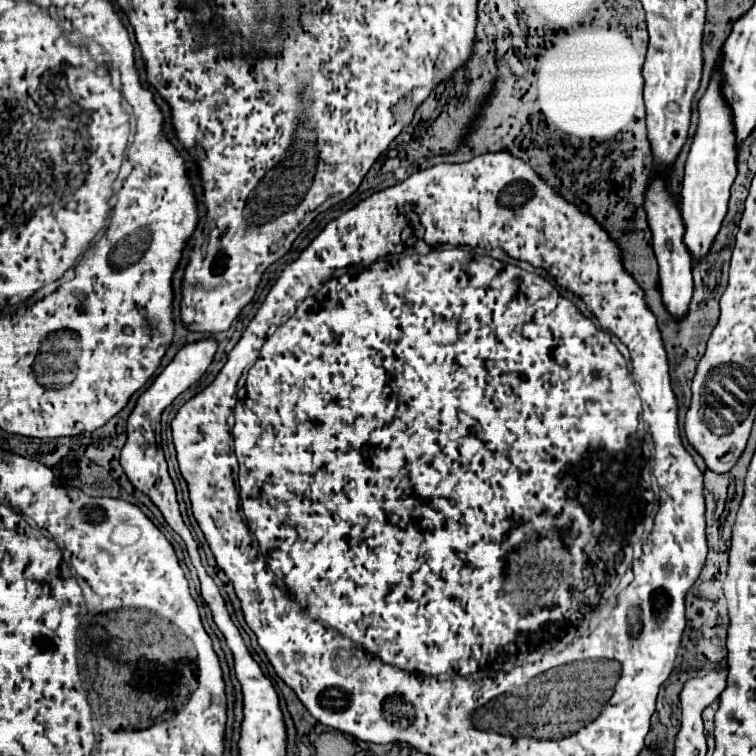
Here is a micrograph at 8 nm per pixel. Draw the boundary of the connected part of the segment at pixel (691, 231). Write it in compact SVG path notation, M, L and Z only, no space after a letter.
M718 66L710 80L706 94L698 104L700 122L686 160L684 184L682 184L682 222L684 222L684 244L692 256L692 262L702 262L710 252L710 246L720 232L722 220L728 210L730 186L736 178L736 150L734 150L734 126L730 126L730 108L718 94Z

